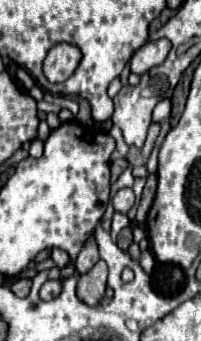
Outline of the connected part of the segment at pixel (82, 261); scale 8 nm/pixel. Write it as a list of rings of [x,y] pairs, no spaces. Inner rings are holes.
[[[91,235],[89,241],[87,241],[87,245],[81,249],[81,253],[79,253],[77,261],[75,261],[77,273],[79,273],[79,275],[85,275],[97,261],[99,261],[99,253],[97,253],[97,245],[95,245],[93,235]]]

